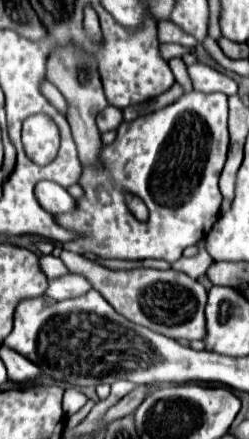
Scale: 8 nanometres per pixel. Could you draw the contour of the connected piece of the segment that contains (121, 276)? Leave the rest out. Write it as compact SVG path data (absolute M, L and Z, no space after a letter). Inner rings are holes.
M67 249L61 251L61 261L67 265L69 271L81 271L93 287L105 297L105 301L123 317L129 321L143 325L155 333L161 333L171 339L205 339L205 303L207 303L207 291L203 285L195 279L191 279L185 273L167 269L131 269L131 271L111 271L105 267L95 265L93 261L71 253ZM185 283L185 287L183 287Z

